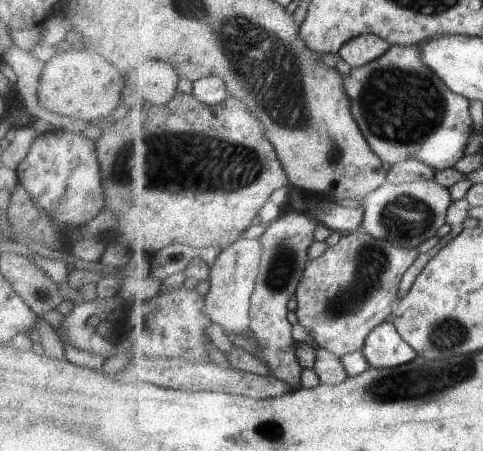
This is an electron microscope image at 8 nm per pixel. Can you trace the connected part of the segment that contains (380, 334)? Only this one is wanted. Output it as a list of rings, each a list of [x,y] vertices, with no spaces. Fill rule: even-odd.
[[[392,321],[381,323],[366,338],[363,352],[372,368],[395,368],[417,356],[417,351],[401,336]]]

